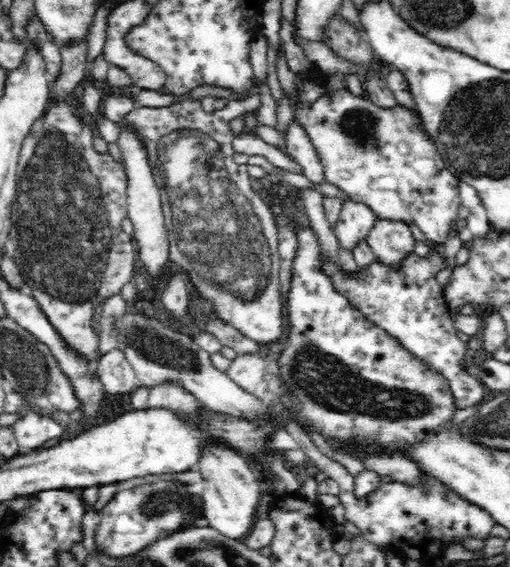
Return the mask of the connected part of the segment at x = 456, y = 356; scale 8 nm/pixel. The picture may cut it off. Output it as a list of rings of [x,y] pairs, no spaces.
[[[321,250],[320,259],[320,269],[332,279],[336,290],[359,308],[370,322],[388,331],[408,351],[420,357],[430,369],[442,375],[456,366],[462,370],[466,346],[457,335],[443,288],[435,277],[449,265],[441,252],[430,251],[426,257],[411,253],[398,270],[377,260],[370,266],[360,267],[358,272],[344,271],[340,264],[331,264]]]

